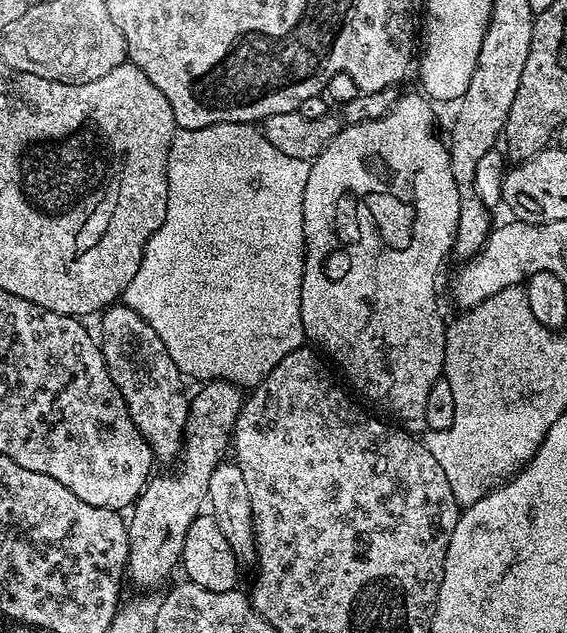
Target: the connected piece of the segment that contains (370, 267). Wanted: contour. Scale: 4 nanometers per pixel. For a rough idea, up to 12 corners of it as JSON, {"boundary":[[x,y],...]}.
{"boundary":[[426,95],[305,182],[301,322],[427,427],[459,187]]}

